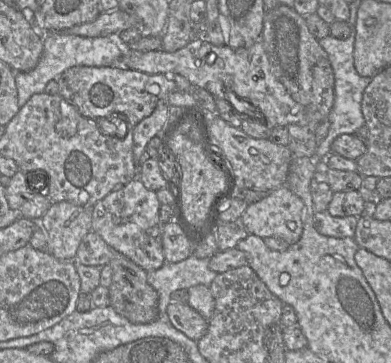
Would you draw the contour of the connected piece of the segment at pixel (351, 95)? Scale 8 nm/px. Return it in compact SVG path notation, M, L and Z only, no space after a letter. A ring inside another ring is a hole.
M350 30L350 35L345 40L334 38L331 35L318 39L320 46L328 54L334 72L335 99L333 107L327 117L330 122L328 134L325 139L320 142L316 150L315 156L317 159L324 159L331 152L331 145L338 136L342 134L356 134L360 127L366 125L361 102L364 90L369 85L372 78L360 76L355 69L353 55L355 36L356 30Z

